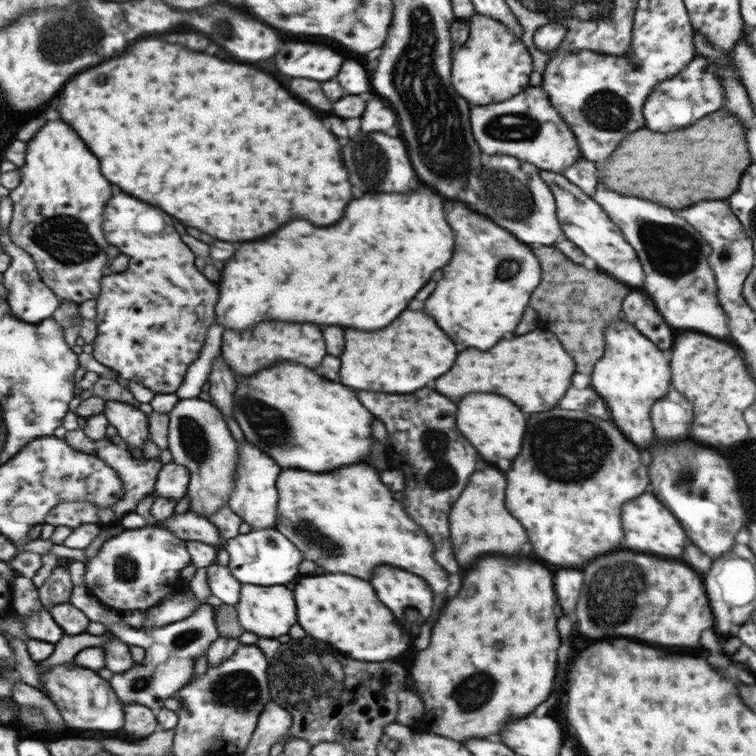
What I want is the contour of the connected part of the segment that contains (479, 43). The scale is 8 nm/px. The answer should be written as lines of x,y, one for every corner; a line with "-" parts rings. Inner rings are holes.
473,14
468,20
469,35
451,60
450,82
471,105
490,105
521,93
530,82
533,59
526,45
507,25
489,16

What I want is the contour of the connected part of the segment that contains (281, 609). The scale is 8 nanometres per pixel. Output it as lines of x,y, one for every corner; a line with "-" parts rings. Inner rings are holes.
241,585
239,600
234,605
237,623
242,631
249,631
261,638
277,638
287,634
295,624
295,604
291,590
285,586

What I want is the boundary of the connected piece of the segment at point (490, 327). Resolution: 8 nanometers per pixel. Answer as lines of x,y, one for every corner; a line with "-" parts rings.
461,202
451,204
447,222
451,222
451,230
455,230
455,258
443,266
443,276
423,302
423,312
431,314
457,344
489,350
519,324
529,294
539,282
541,270
537,256
510,231
463,208

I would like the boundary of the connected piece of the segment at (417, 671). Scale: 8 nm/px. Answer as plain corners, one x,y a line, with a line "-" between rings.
483,558
483,562
479,562
479,566
471,566
471,570
467,570
467,574
461,580
461,590
447,602
445,610
441,612
441,616
437,618
433,630
431,630
431,644
427,644
427,648
423,648
421,652
417,652
417,658
409,670
409,678
413,684
408,686
419,694
421,702
423,702
423,716
420,716
419,722
425,724
423,731
433,732
445,738
455,740
462,743
463,740
469,738
485,738
491,734
497,734
509,720
517,720
527,716
537,704
545,702
551,688
553,688
553,676
555,676
555,668
557,668
557,660
555,660
555,650
559,646
559,638
557,638
557,630
555,630
555,594
553,594
553,582
551,582
551,574
543,568
537,566
529,560
519,560
519,558

